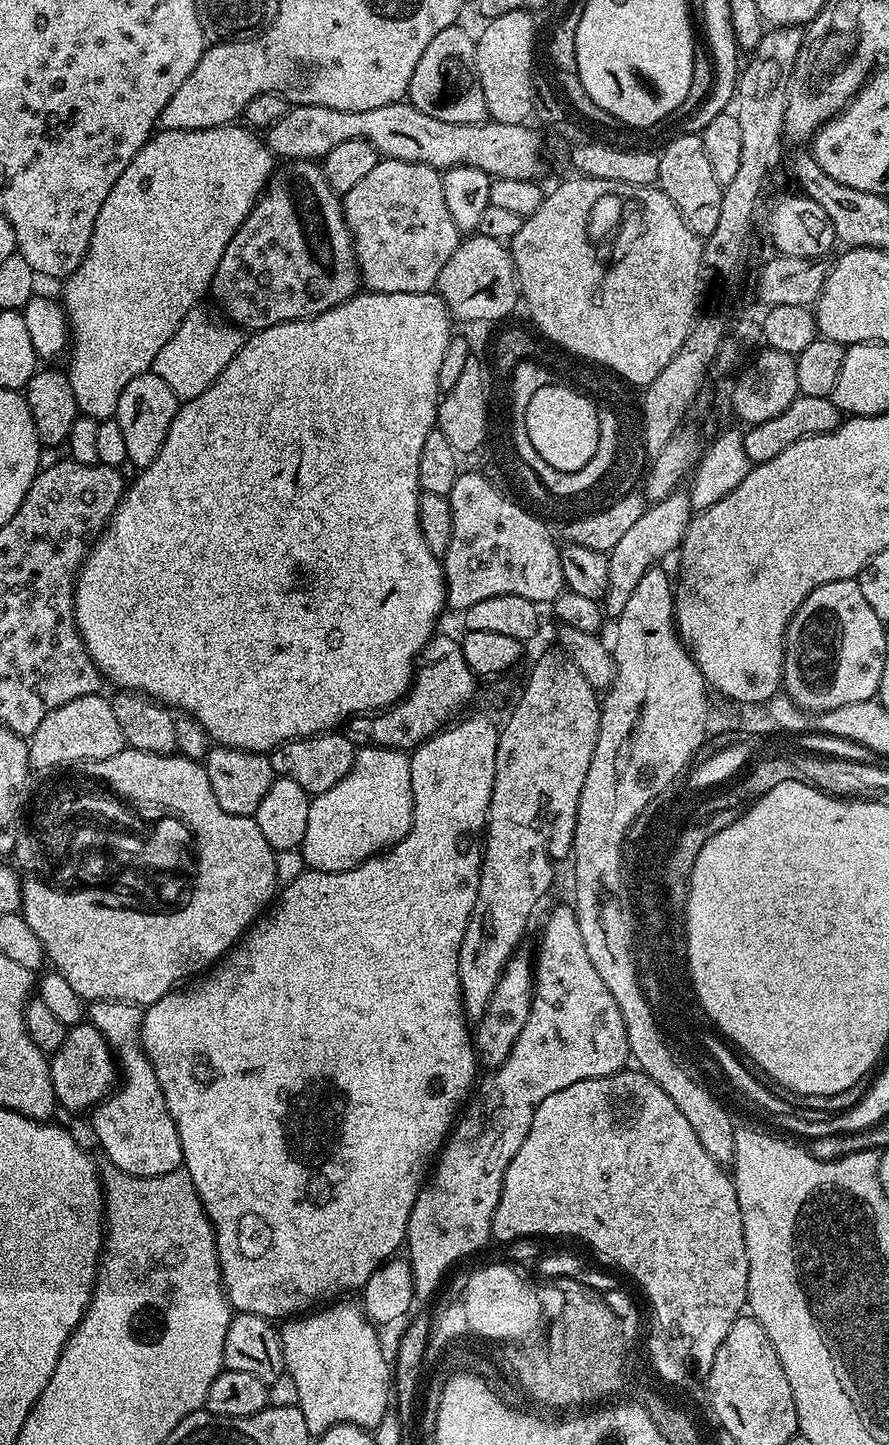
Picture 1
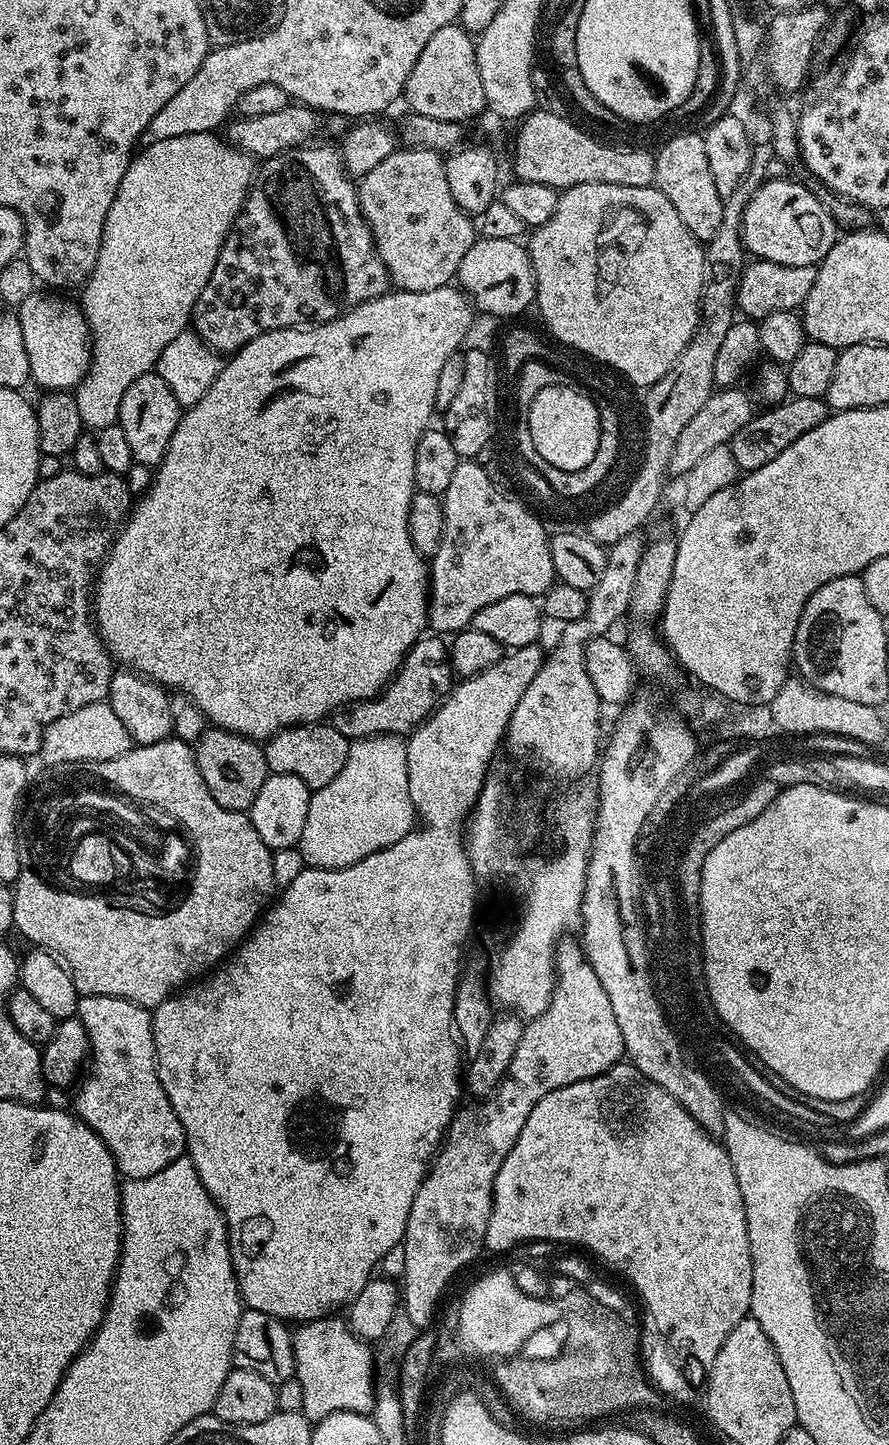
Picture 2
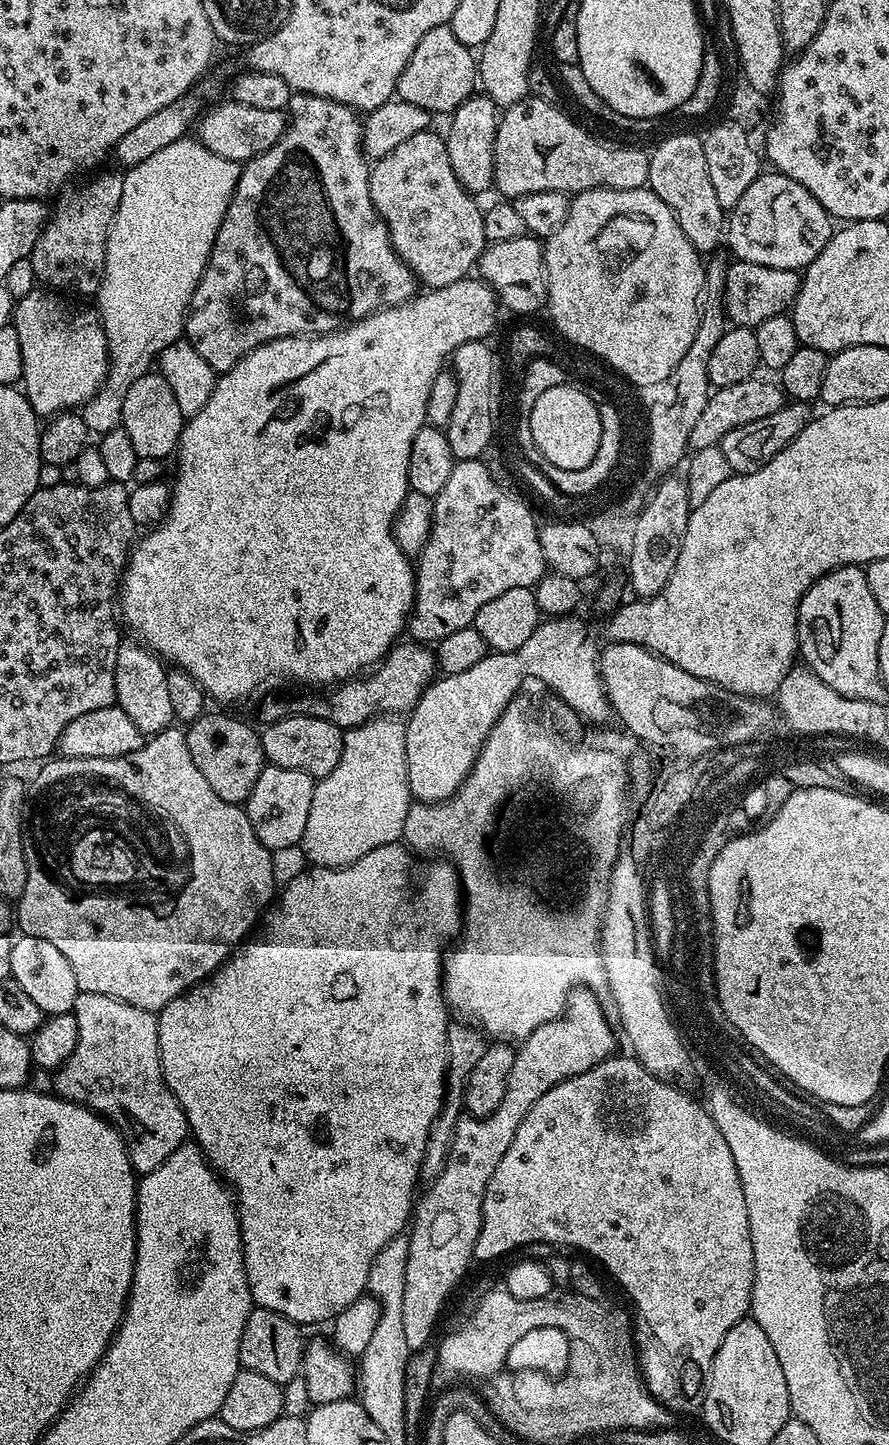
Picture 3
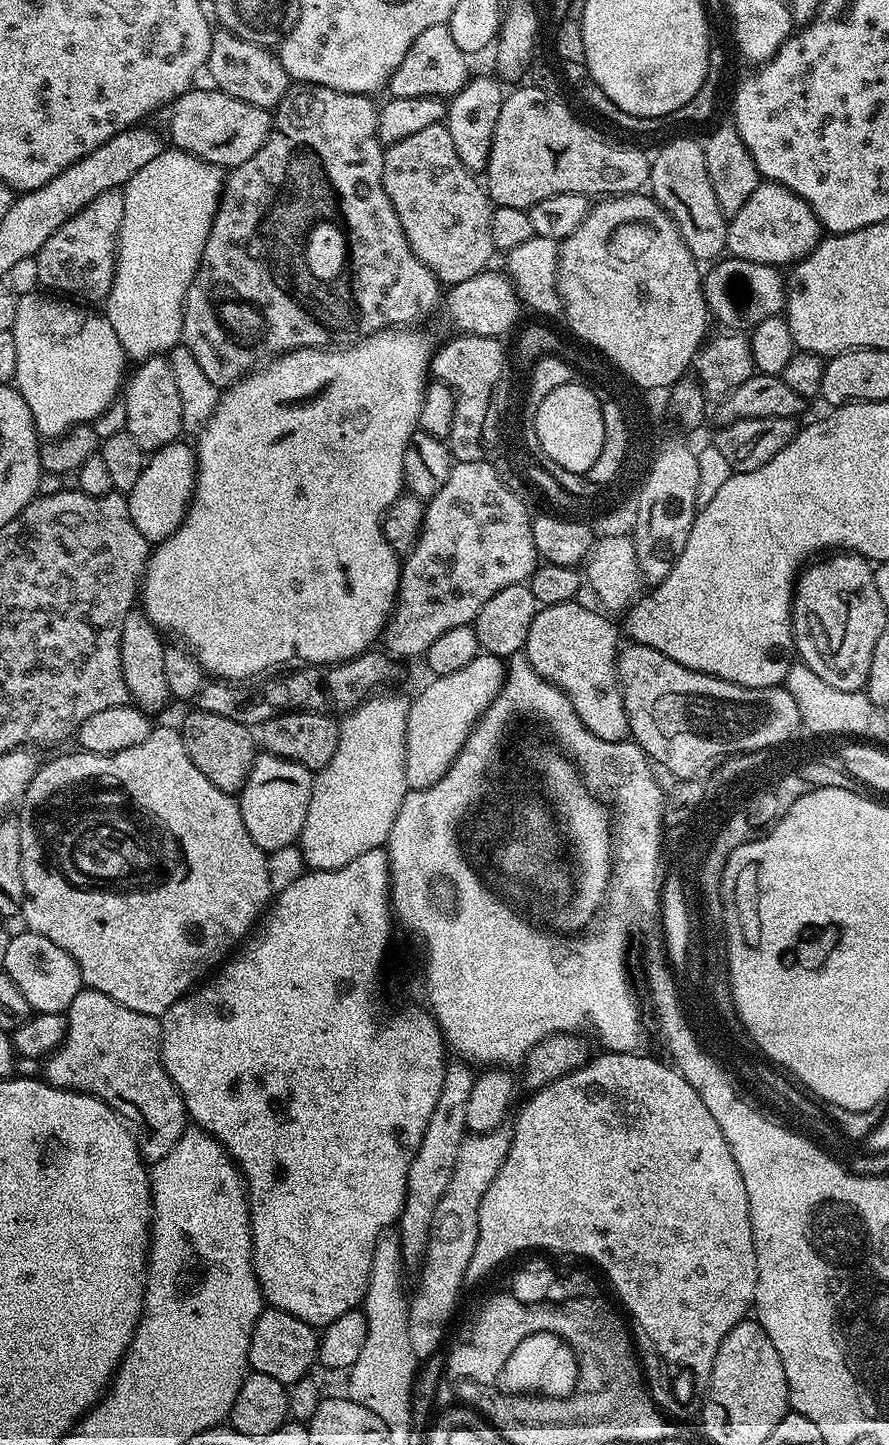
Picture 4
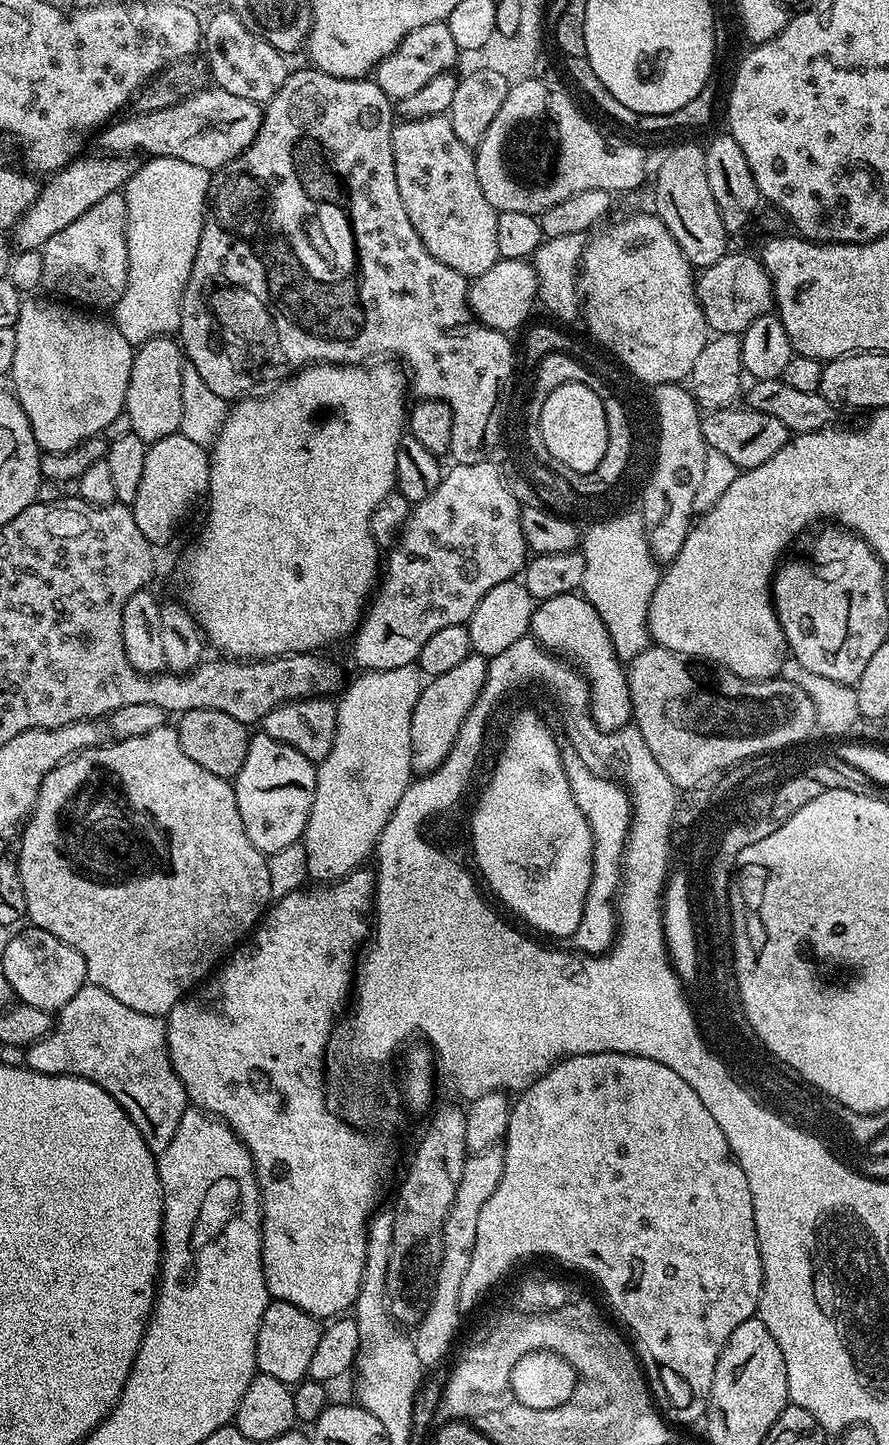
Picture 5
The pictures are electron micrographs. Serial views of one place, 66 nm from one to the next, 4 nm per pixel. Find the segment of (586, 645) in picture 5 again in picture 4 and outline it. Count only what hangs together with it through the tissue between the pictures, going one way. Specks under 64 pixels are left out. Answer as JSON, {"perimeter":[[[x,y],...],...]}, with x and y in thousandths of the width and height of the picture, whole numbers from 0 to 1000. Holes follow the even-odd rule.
{"perimeter":[[[638,415],[609,420],[596,433],[587,451],[606,468],[620,471],[639,481],[645,495],[654,503],[677,513],[693,515],[709,508],[708,497],[692,461],[697,450],[695,435],[684,429],[683,426],[679,427],[652,417],[650,415]],[[639,435],[648,435],[643,451],[639,451]]]}

